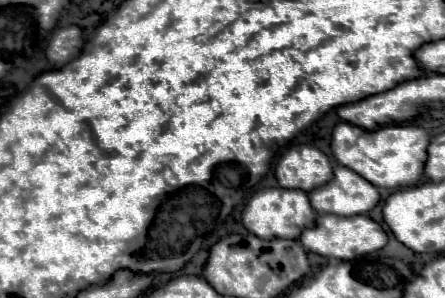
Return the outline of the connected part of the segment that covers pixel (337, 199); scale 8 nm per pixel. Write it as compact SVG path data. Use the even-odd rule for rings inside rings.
M346 166L334 168L334 178L310 192L312 208L320 214L356 216L370 212L380 200L378 188Z

